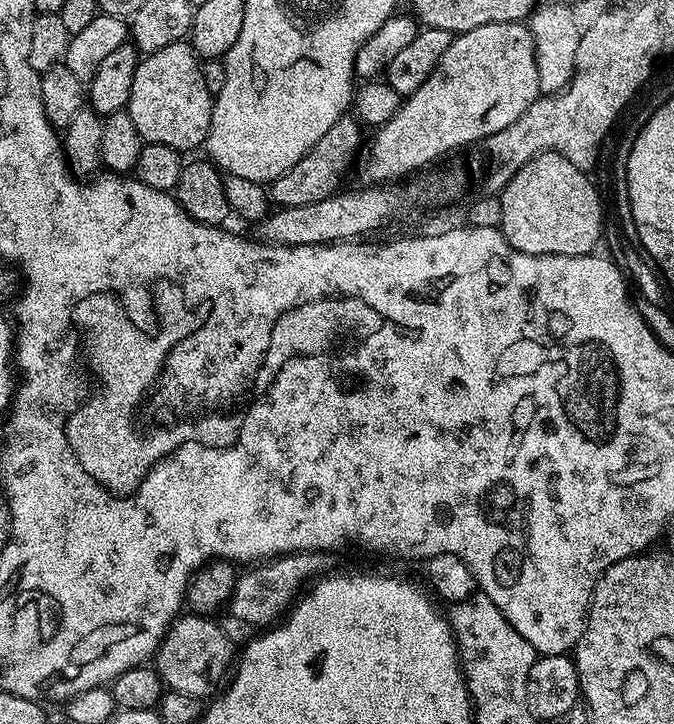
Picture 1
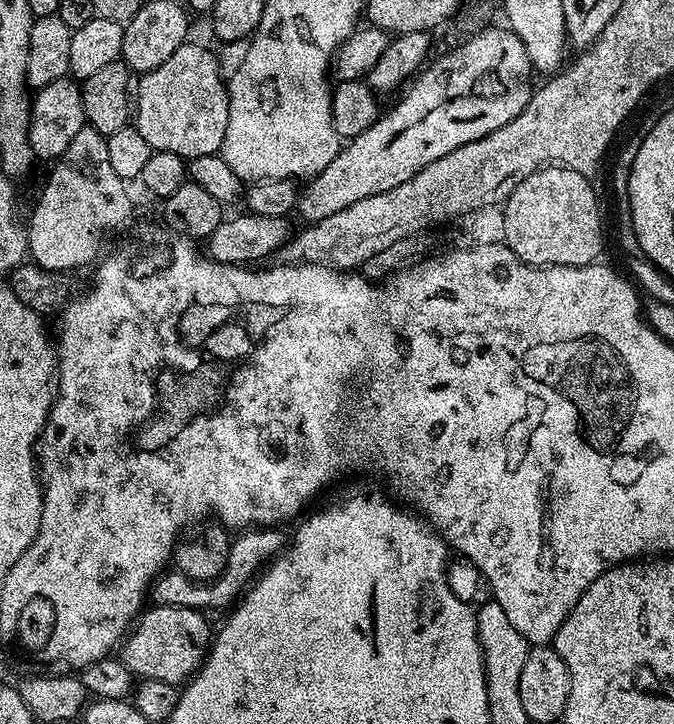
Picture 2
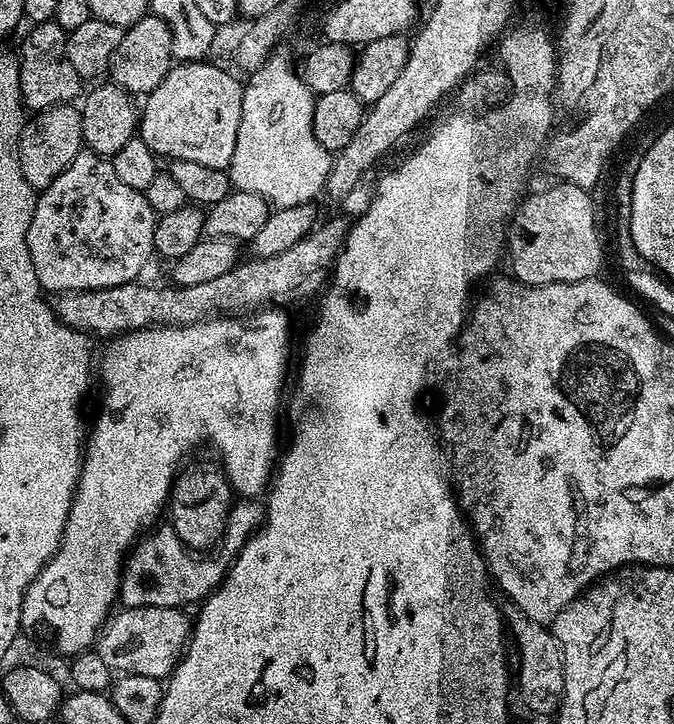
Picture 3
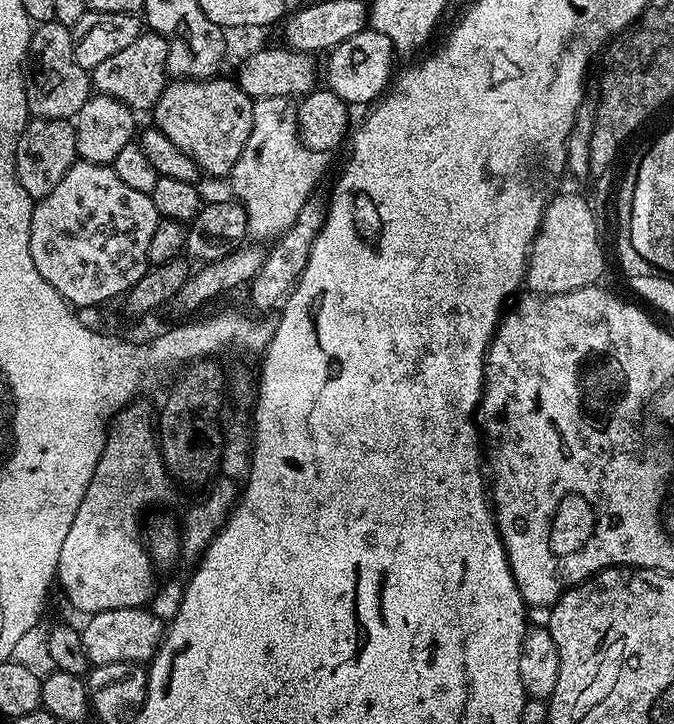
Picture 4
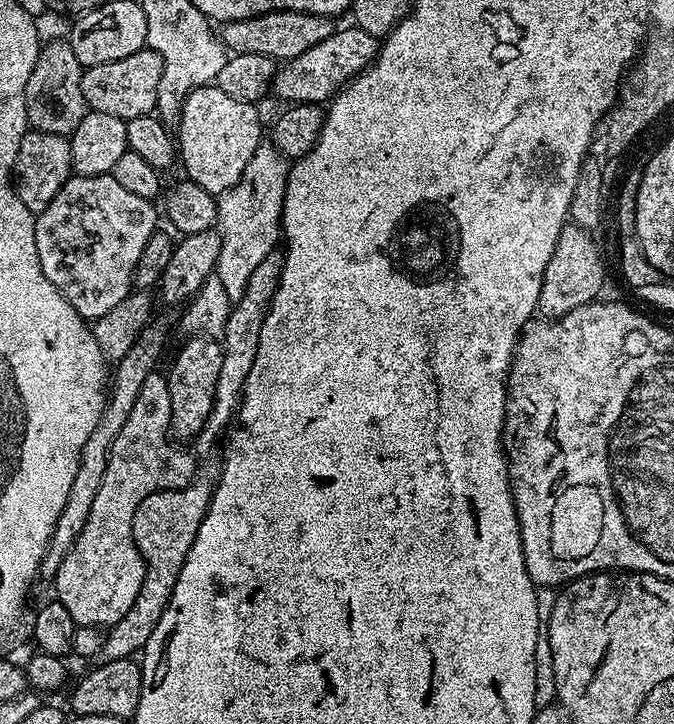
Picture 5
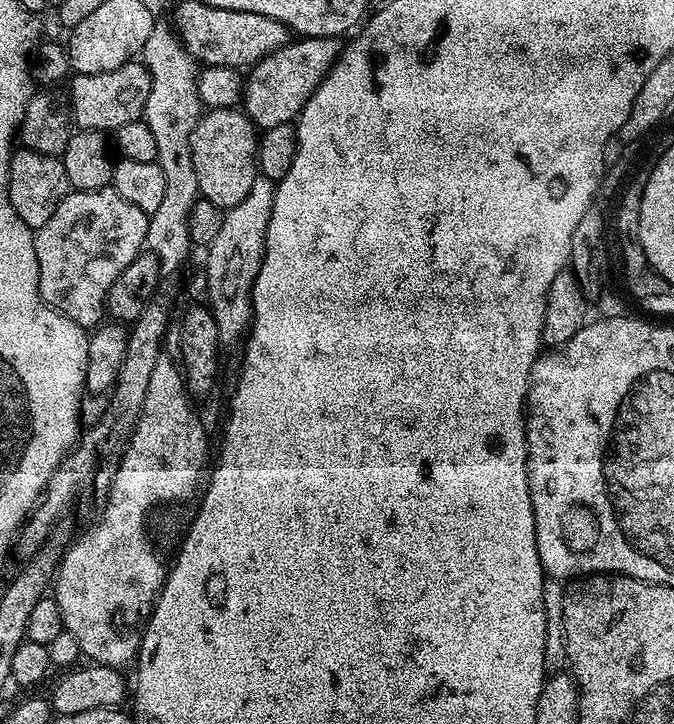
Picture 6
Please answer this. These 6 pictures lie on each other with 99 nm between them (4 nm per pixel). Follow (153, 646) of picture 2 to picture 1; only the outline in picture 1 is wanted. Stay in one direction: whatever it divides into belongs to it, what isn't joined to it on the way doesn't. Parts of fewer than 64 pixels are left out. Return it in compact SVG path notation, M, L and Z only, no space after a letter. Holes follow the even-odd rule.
M181 614L169 626L154 657L154 667L171 691L183 696L208 698L225 683L234 660L232 640L214 621L206 616Z

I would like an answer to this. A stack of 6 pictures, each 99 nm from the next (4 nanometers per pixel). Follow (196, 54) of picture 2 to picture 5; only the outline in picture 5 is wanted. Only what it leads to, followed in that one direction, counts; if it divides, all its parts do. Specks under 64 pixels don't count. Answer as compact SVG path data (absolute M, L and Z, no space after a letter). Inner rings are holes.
M215 86L195 88L180 107L178 160L184 163L183 175L217 198L231 190L262 143L258 109L256 104L238 102L238 98L222 94Z

